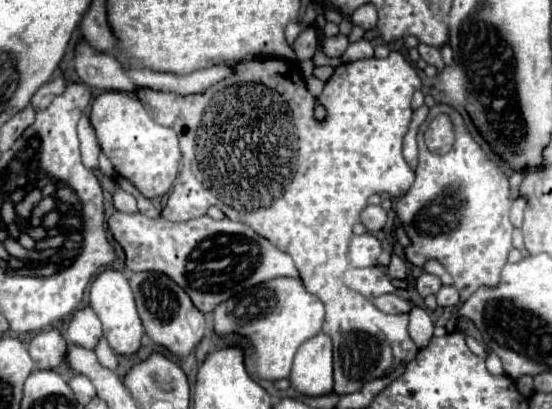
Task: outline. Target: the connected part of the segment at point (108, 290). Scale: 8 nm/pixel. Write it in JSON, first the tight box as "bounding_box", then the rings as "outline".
{"bounding_box":[90,268,144,356],"outline":[[[114,268],[102,270],[94,278],[94,282],[90,284],[90,306],[98,314],[98,318],[102,322],[102,328],[104,328],[104,336],[106,336],[106,340],[108,340],[108,344],[114,352],[130,356],[140,348],[140,338],[144,334],[144,328],[142,328],[140,316],[136,312],[132,288],[130,288],[124,272],[114,270]]]}

